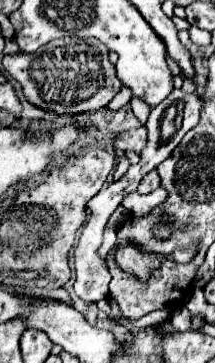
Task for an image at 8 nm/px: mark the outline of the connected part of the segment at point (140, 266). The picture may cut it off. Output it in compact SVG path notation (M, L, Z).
M128 242L116 248L116 264L120 270L132 274L134 278L140 278L142 282L152 278L152 270L156 270L156 266L160 266L164 260L168 260L168 254L142 252L138 246L128 246Z

